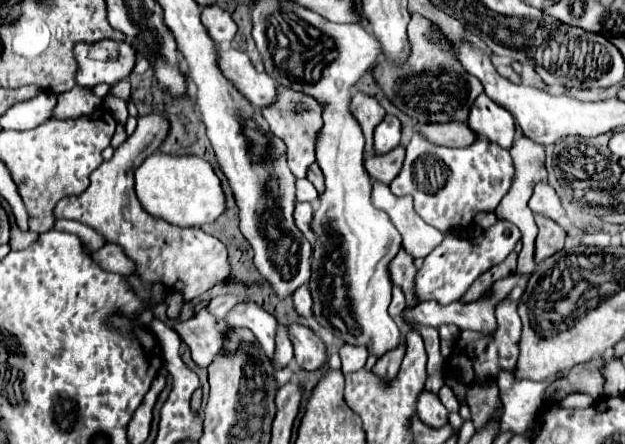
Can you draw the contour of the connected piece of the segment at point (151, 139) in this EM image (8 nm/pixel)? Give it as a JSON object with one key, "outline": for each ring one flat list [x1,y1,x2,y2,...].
{"outline":[[153,112,139,118,137,130,115,150,109,162,103,162,93,174,89,188,79,196,67,196,55,206,55,220,67,218,83,224,91,224,97,232,103,232,107,244,123,248,125,256,135,262,135,276,143,282,161,282,173,286,185,302,199,298,203,292,221,284,229,274,227,248,217,238,205,234,199,228,177,228,163,220,149,216,133,190,135,168,151,156,167,136,167,120]]}

